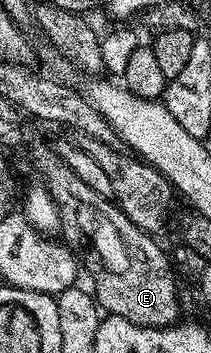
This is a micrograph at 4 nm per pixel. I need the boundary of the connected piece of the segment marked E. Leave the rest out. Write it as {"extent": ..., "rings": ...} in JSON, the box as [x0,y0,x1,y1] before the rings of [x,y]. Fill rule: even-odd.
{"extent":[31,144,179,328],"rings":[[[37,144],[31,151],[33,159],[41,173],[44,188],[58,207],[60,234],[62,240],[69,245],[86,240],[93,251],[93,260],[87,267],[93,277],[93,296],[100,308],[110,316],[117,316],[137,322],[139,325],[167,328],[176,324],[179,317],[179,303],[177,301],[177,275],[170,261],[168,250],[163,249],[152,234],[141,230],[126,213],[120,210],[114,200],[96,193],[73,173],[73,169],[63,162],[61,157],[49,145]]]}

